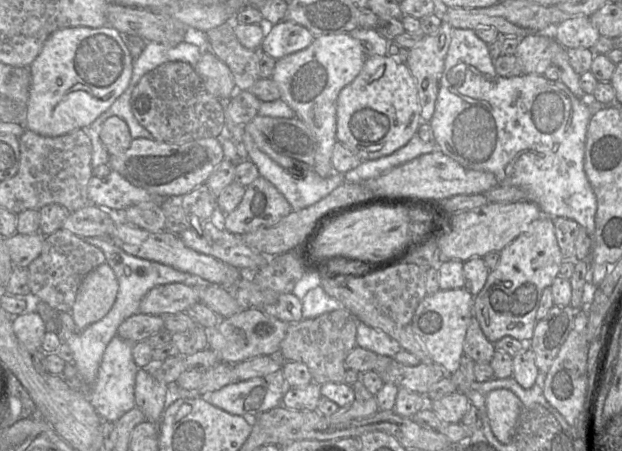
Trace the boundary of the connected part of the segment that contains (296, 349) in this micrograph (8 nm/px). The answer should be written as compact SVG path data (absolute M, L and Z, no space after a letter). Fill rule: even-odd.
M346 308L324 313L316 318L290 323L281 342L279 356L286 361L304 363L318 385L327 382L344 383L345 359L357 346L358 319Z

